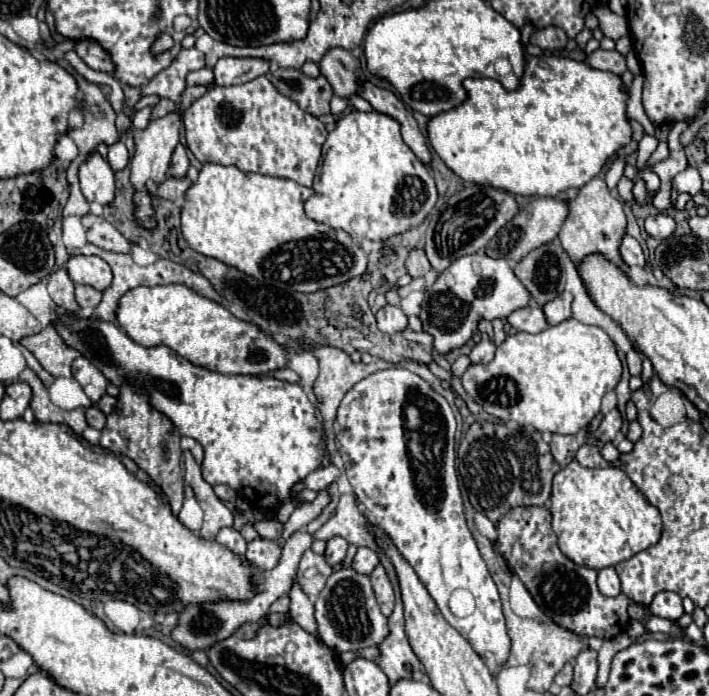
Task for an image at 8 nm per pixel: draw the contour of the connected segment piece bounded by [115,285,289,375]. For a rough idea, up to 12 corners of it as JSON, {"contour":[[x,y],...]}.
{"contour":[[185,285],[135,287],[115,319],[225,375],[283,367],[287,351]]}

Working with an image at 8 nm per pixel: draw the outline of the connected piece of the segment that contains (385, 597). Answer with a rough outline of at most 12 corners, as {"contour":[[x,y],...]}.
{"contour":[[377,565],[369,577],[381,613],[393,613],[395,595],[387,573]]}

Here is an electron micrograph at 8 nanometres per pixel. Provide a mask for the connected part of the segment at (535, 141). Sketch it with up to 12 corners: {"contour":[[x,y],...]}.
{"contour":[[527,55],[427,123],[463,181],[581,189],[631,139],[621,77]]}

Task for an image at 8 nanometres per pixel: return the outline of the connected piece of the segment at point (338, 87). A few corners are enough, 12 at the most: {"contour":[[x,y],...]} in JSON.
{"contour":[[331,49],[319,63],[335,95],[357,95],[365,73],[357,57]]}

